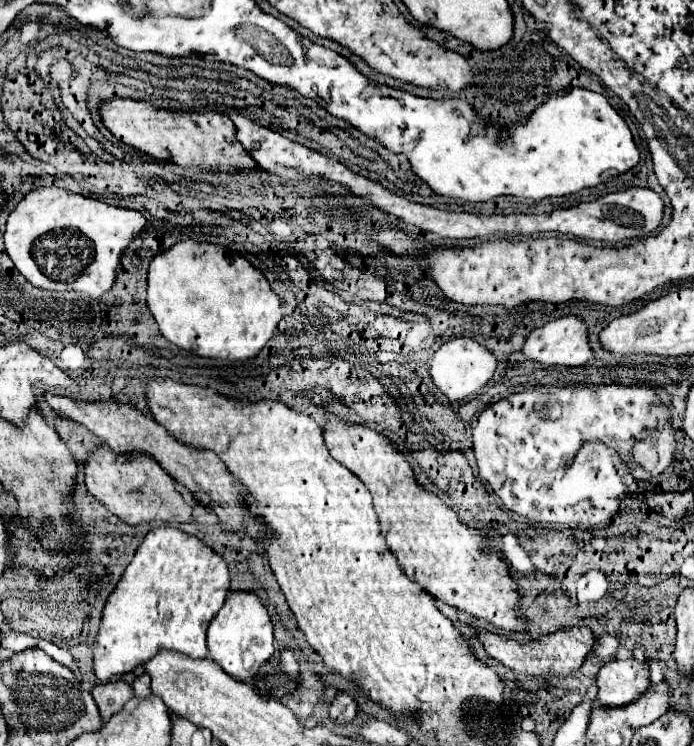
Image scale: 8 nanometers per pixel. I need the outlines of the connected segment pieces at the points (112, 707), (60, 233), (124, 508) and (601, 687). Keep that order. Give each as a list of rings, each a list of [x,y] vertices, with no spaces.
[[[120,679],[120,681],[100,683],[90,693],[100,709],[102,721],[108,721],[108,717],[112,717],[112,713],[120,711],[124,707],[124,703],[132,697],[132,687]]]
[[[40,187],[10,213],[4,243],[16,269],[34,287],[60,293],[76,291],[100,299],[112,289],[120,257],[144,227],[146,219],[138,211],[112,207],[58,187]]]
[[[98,447],[86,467],[86,489],[92,493],[112,515],[122,519],[126,525],[140,523],[192,523],[192,505],[176,489],[176,483],[168,473],[148,461],[148,457],[116,457],[116,453],[106,447]]]
[[[618,659],[612,663],[606,663],[596,679],[598,685],[598,697],[596,701],[602,707],[624,707],[630,705],[648,689],[648,663],[638,663],[636,659]]]

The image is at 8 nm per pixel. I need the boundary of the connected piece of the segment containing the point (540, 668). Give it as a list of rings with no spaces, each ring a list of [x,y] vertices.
[[[588,627],[564,629],[564,631],[558,631],[554,635],[534,639],[532,643],[526,643],[526,645],[522,645],[518,641],[512,641],[512,639],[506,639],[506,637],[500,637],[500,635],[494,635],[494,633],[488,633],[488,631],[478,631],[478,637],[484,643],[486,653],[492,659],[504,663],[514,673],[528,675],[528,677],[542,677],[542,679],[568,677],[568,675],[578,673],[578,669],[584,665],[586,657],[590,655],[590,651],[596,643],[594,633]]]

